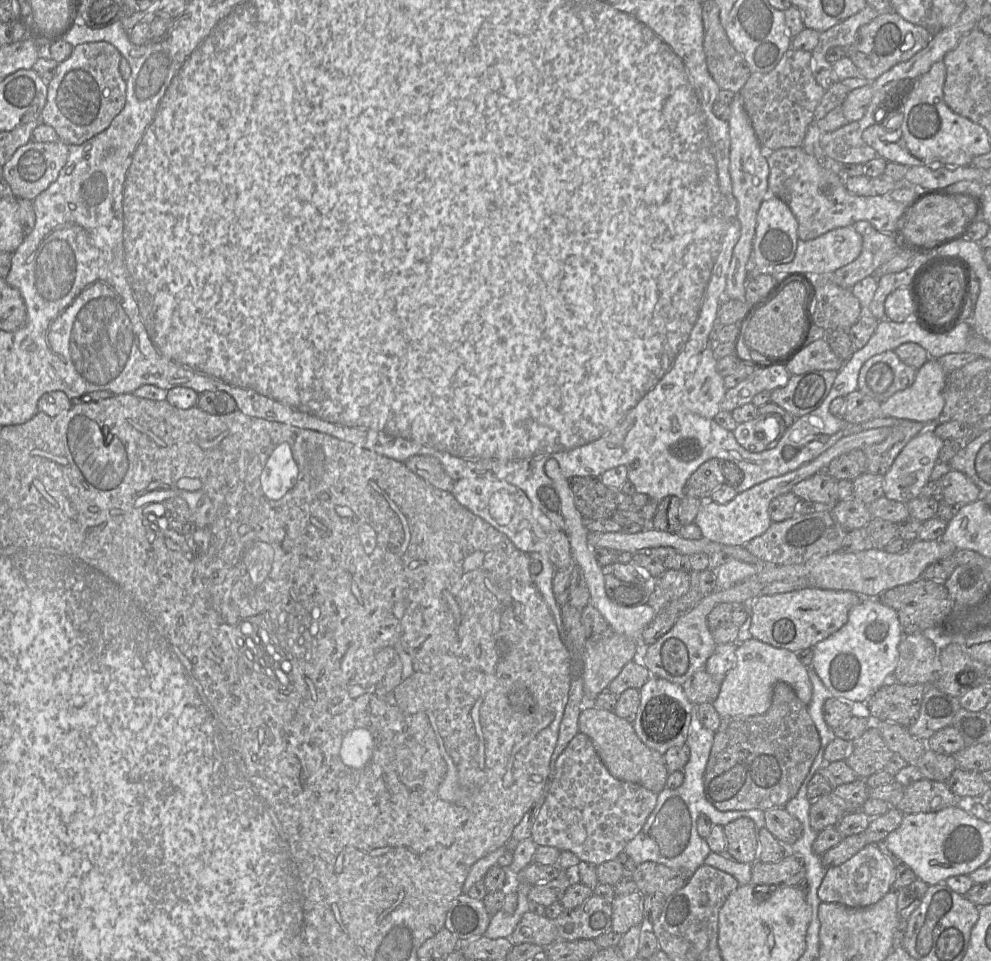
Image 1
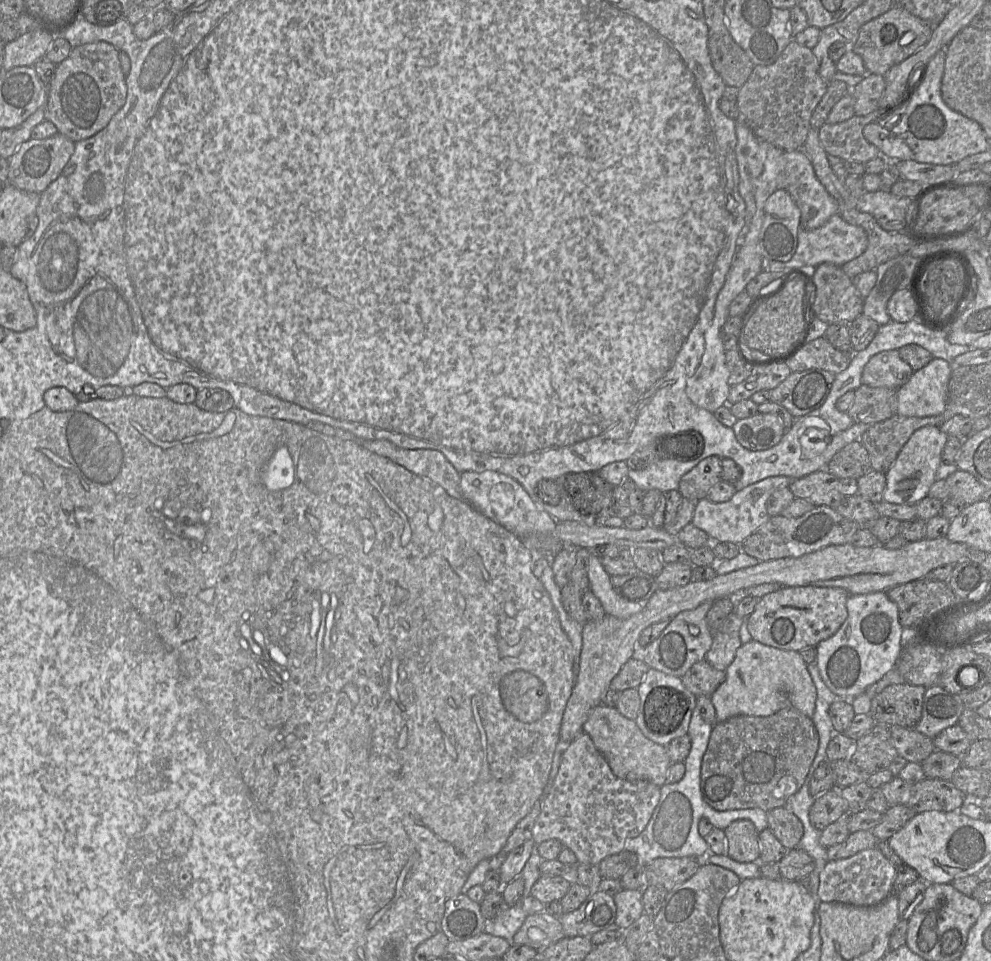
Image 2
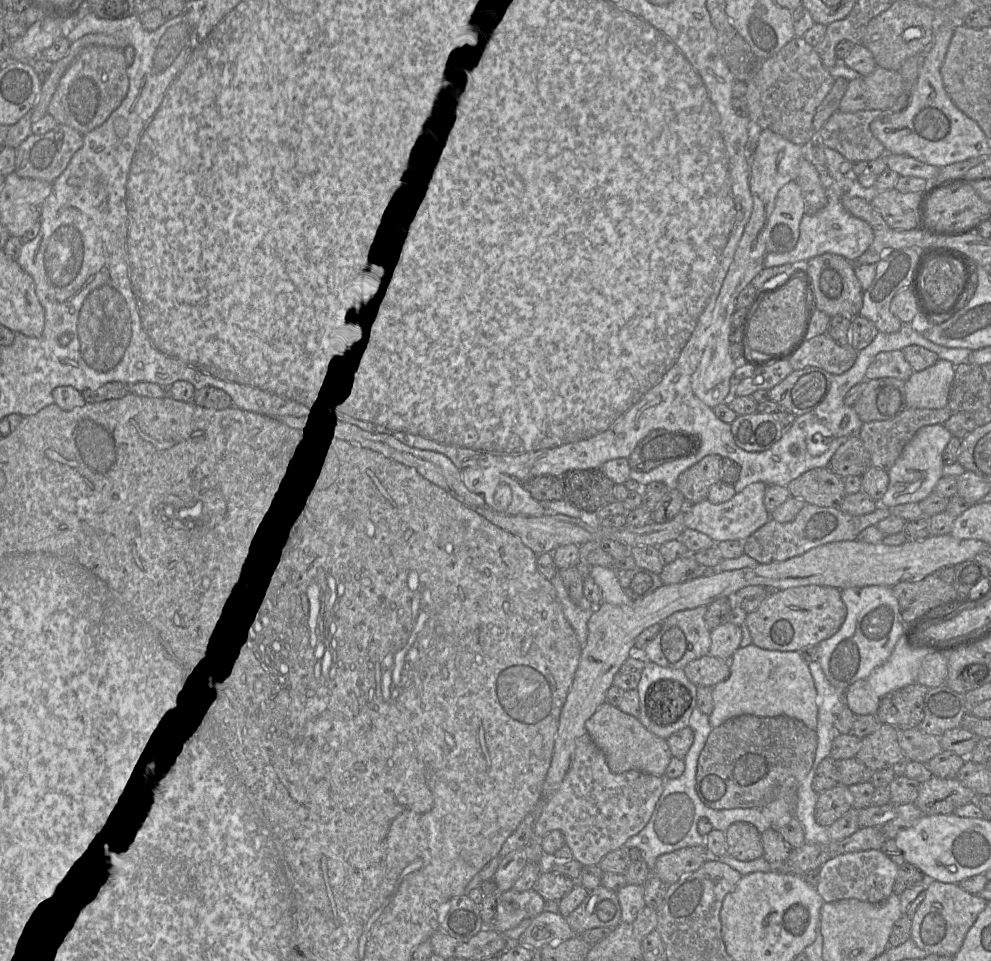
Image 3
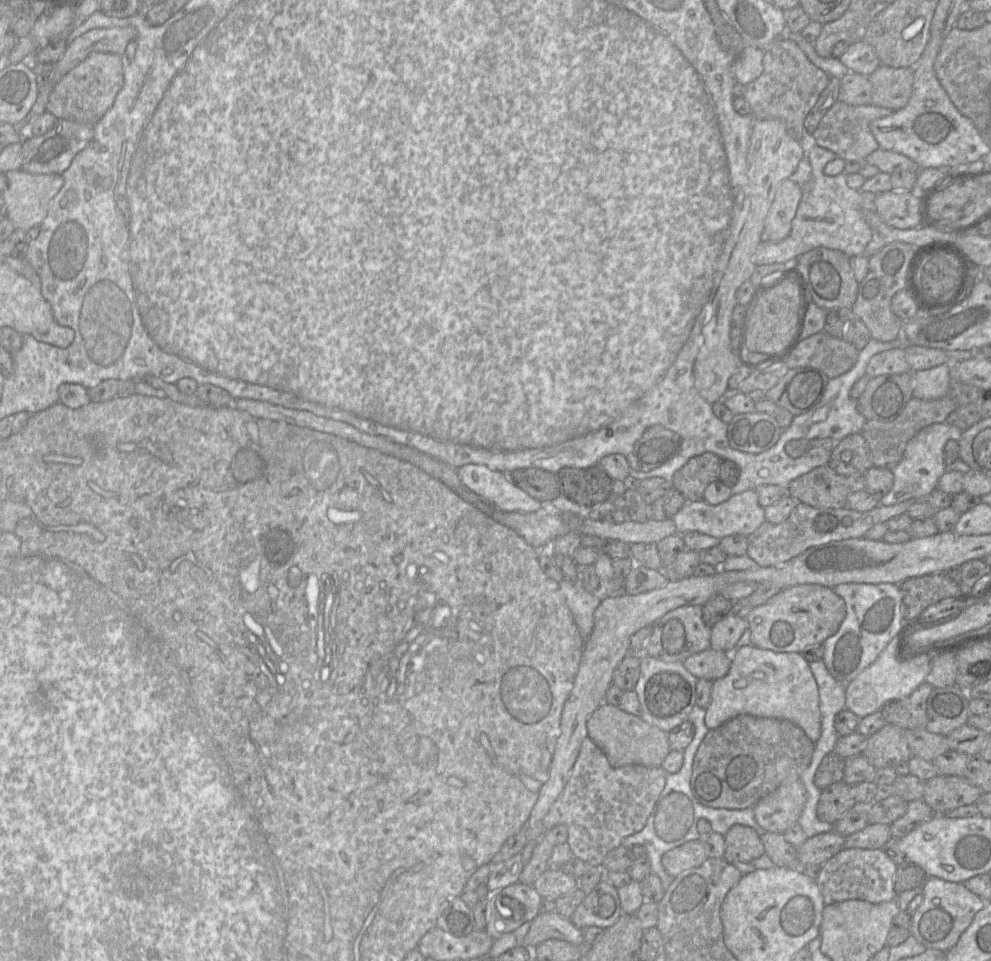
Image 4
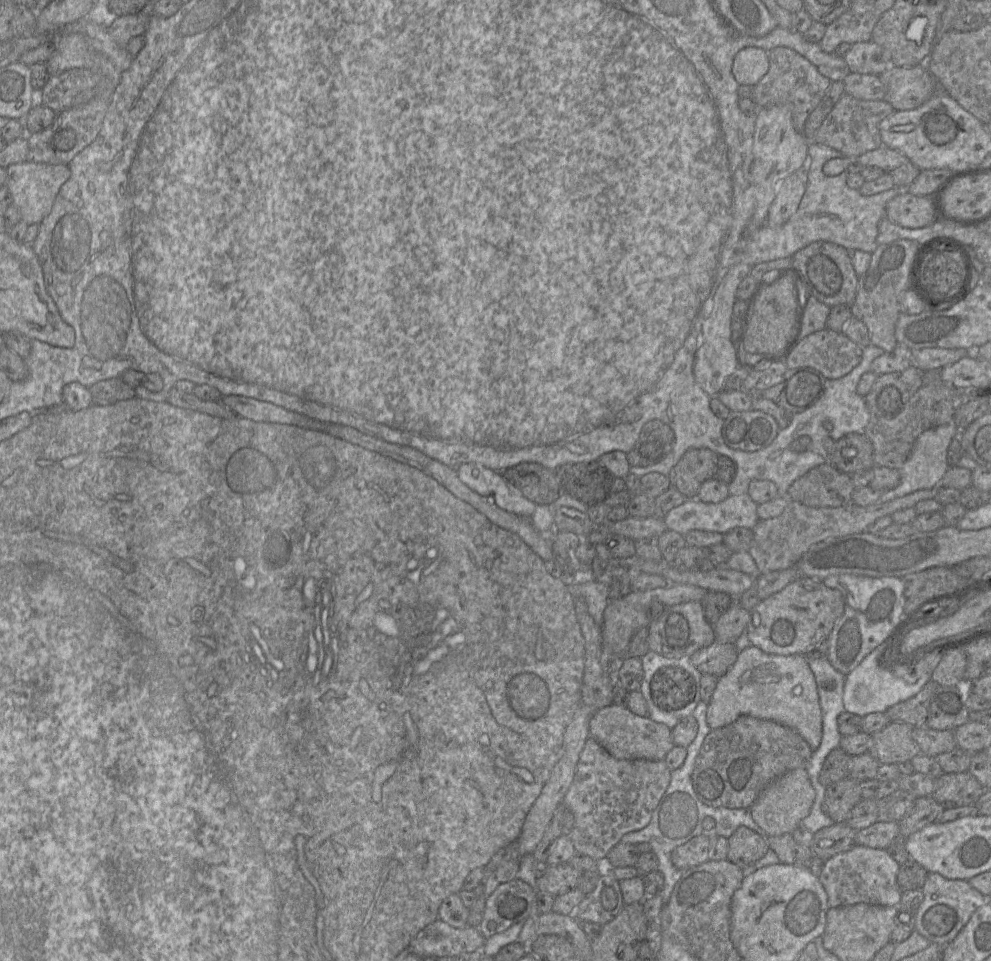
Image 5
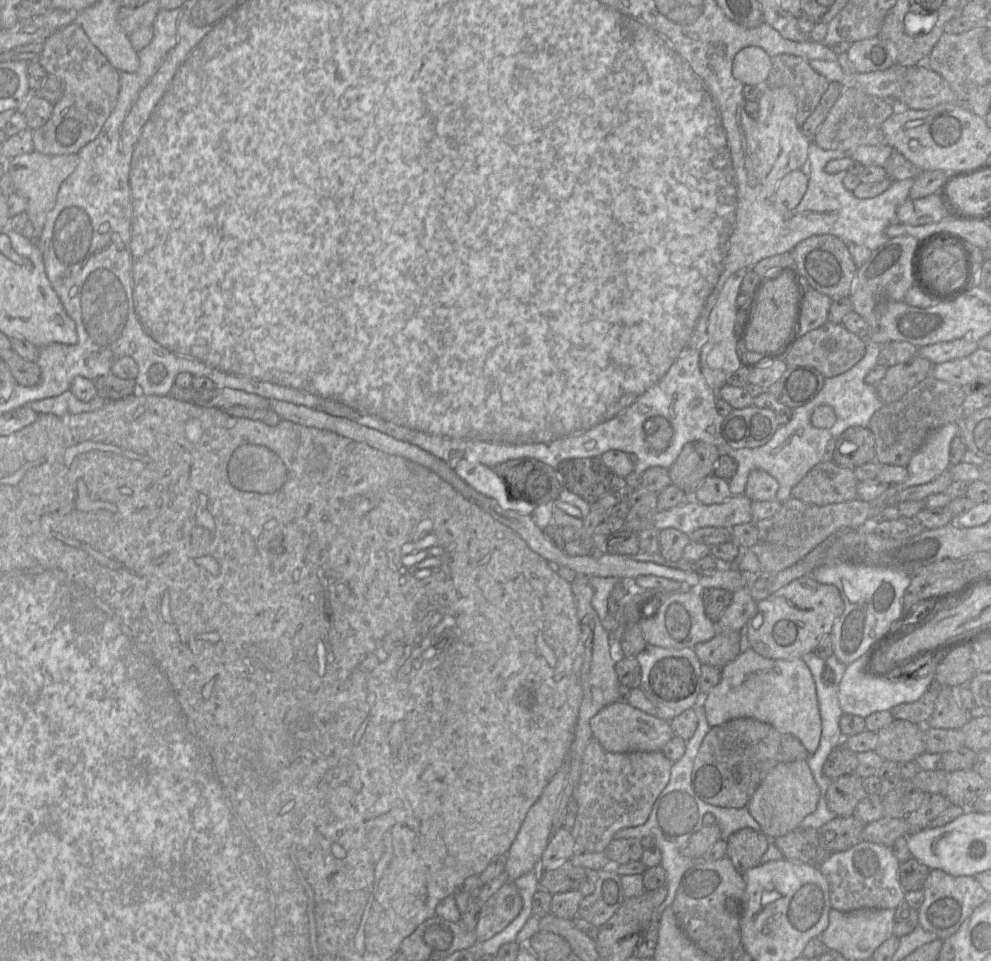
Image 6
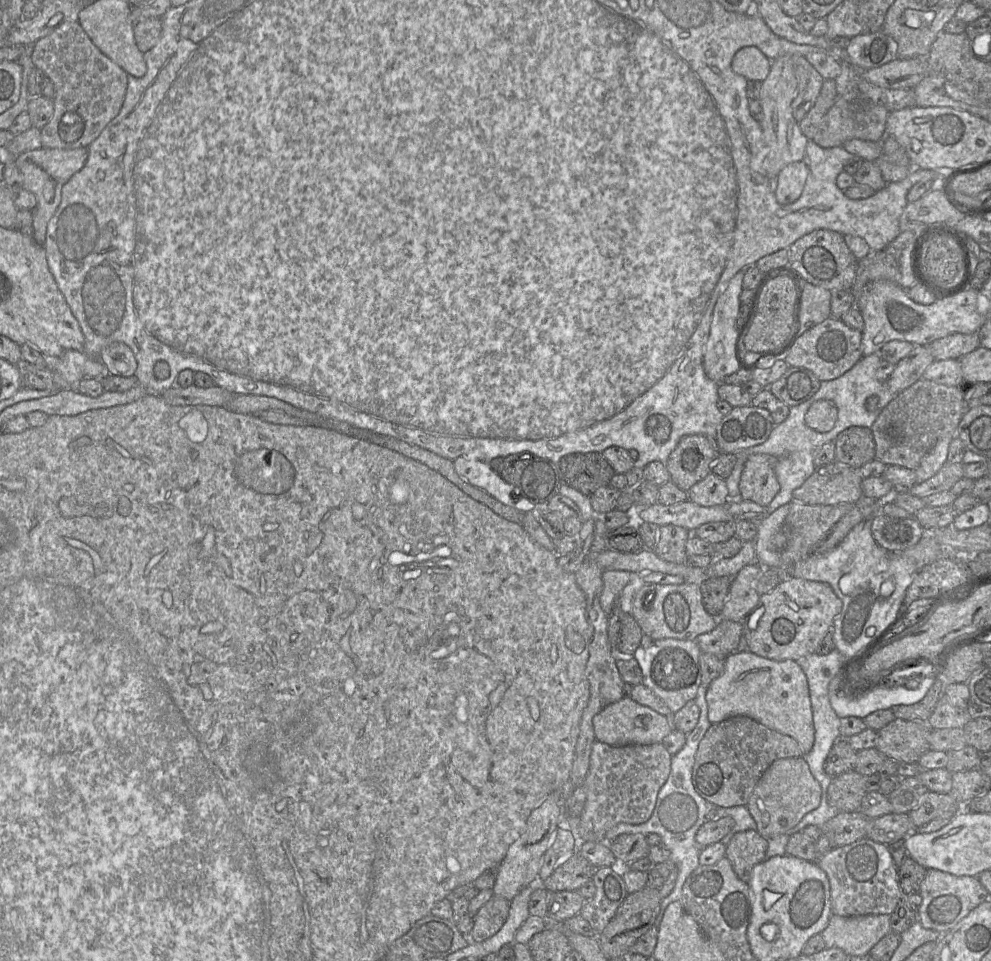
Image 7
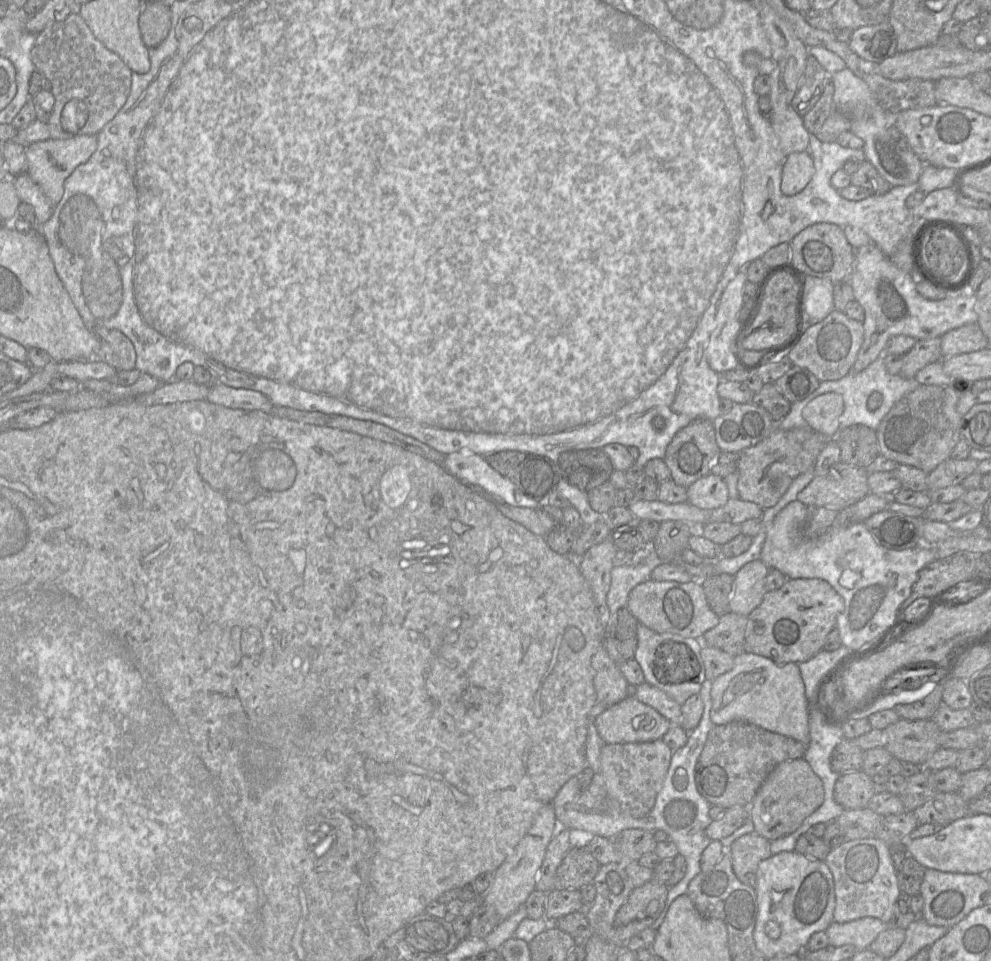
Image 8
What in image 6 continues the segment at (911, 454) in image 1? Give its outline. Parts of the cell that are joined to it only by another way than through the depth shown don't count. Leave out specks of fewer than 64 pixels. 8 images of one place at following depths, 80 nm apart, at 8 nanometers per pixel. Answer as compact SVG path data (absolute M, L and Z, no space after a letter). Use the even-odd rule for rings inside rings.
M958 423L947 424L931 431L906 466L908 479L902 484L890 486L889 494L895 496L906 488L926 484L949 469L950 444L958 434Z

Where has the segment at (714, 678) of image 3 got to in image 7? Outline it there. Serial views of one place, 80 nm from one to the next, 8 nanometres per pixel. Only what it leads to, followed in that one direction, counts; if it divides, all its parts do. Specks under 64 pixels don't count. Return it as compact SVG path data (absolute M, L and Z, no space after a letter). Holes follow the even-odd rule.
M718 619L717 626L695 640L701 652L726 658L738 651L743 636L743 622Z

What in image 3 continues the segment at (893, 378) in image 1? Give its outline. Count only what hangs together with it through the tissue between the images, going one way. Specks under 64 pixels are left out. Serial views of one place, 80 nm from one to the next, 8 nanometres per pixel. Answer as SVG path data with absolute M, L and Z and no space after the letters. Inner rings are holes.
M902 350L880 352L867 368L866 380L897 378L907 381L914 370L904 357Z

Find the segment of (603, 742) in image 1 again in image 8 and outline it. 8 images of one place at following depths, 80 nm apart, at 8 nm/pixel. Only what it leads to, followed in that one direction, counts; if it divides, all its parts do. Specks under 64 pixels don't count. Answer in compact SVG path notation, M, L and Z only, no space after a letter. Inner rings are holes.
M627 696L595 719L604 743L649 742L662 739L672 723L635 696Z

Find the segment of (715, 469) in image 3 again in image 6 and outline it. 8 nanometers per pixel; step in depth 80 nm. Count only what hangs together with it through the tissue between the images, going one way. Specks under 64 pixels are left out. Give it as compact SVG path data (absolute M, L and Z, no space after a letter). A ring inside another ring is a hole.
M686 443L668 469L672 484L692 497L701 482L713 474L719 457L719 450L709 443Z

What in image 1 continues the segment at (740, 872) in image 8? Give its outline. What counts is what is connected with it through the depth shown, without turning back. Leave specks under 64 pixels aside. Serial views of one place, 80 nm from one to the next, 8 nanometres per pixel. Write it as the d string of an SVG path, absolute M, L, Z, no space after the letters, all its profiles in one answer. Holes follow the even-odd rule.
M746 817L738 818L723 826L726 839L725 854L739 863L758 860L759 838L755 823Z

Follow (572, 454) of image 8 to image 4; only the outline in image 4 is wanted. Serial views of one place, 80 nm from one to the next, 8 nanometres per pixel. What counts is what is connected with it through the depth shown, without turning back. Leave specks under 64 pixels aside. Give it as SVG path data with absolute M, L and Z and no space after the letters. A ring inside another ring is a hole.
M600 464L566 467L557 472L560 496L591 510L612 501L614 479Z

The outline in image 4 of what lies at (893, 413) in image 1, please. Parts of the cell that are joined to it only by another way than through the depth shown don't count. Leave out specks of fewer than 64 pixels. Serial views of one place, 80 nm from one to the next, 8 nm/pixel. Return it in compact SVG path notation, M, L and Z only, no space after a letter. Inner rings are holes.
M951 364L912 372L913 397L925 400L934 400L945 397L949 393L951 382Z

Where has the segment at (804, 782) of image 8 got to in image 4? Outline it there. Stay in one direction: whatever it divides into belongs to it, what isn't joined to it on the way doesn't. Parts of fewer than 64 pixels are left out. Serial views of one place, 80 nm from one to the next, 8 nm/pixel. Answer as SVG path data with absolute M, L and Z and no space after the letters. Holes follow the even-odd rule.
M801 779L790 780L753 807L755 820L765 832L783 834L798 823L806 800L807 791Z

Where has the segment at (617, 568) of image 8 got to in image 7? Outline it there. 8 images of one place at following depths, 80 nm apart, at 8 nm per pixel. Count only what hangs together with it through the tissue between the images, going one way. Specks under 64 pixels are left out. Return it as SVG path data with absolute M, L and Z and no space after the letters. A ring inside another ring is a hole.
M607 570L603 572L603 589L600 595L600 605L607 616L611 615L613 613L614 608L618 605L618 599L624 587L626 587L629 584L647 584L641 583L641 575L643 574L636 574L633 572L623 570Z

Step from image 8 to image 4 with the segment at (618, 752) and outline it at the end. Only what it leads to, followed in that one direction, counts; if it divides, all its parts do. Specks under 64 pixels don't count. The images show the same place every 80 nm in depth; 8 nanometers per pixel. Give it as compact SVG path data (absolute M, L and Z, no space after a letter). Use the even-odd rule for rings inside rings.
M587 737L582 742L582 746L581 746L578 758L574 764L574 767L571 771L571 775L569 777L569 780L563 792L558 797L558 799L555 801L555 803L552 805L548 814L545 816L543 820L544 833L548 832L549 830L551 830L557 825L565 825L568 829L567 843L569 844L574 856L588 863L591 866L601 867L606 855L610 851L622 845L622 841L624 838L630 835L633 835L635 833L638 833L644 828L644 826L647 823L649 815L651 814L660 794L662 793L666 785L667 775L668 773L665 772L662 767L646 767L642 765L627 765L627 766L620 767L620 768L614 768L609 764L609 761L606 755L602 752L602 750L593 742L593 740Z

